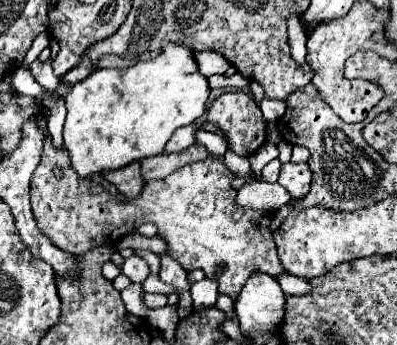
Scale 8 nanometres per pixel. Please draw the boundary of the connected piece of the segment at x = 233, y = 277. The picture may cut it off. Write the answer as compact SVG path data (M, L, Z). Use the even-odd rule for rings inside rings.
M46 135L40 167L36 167L36 171L32 175L30 199L32 199L32 211L36 215L36 223L38 223L40 231L58 249L74 253L74 255L82 255L98 245L116 245L124 235L136 231L140 227L140 223L156 223L158 235L162 239L166 239L168 251L180 261L180 265L186 271L202 269L206 273L206 277L216 277L218 293L228 295L234 301L234 299L238 299L240 289L244 287L244 283L250 275L266 273L266 275L278 279L282 273L286 273L286 269L280 263L276 243L274 243L274 237L270 231L270 215L242 207L236 203L236 189L232 187L234 177L236 177L236 173L226 167L224 157L208 155L206 159L202 159L198 163L184 165L184 167L176 169L172 175L164 177L162 181L148 181L138 199L126 201L112 187L112 183L108 183L102 175L96 175L96 179L80 179L68 163L68 153L64 149L56 151L52 147L52 137ZM56 163L62 167L62 173L64 173L62 179L54 177L54 173L52 173L52 167Z

